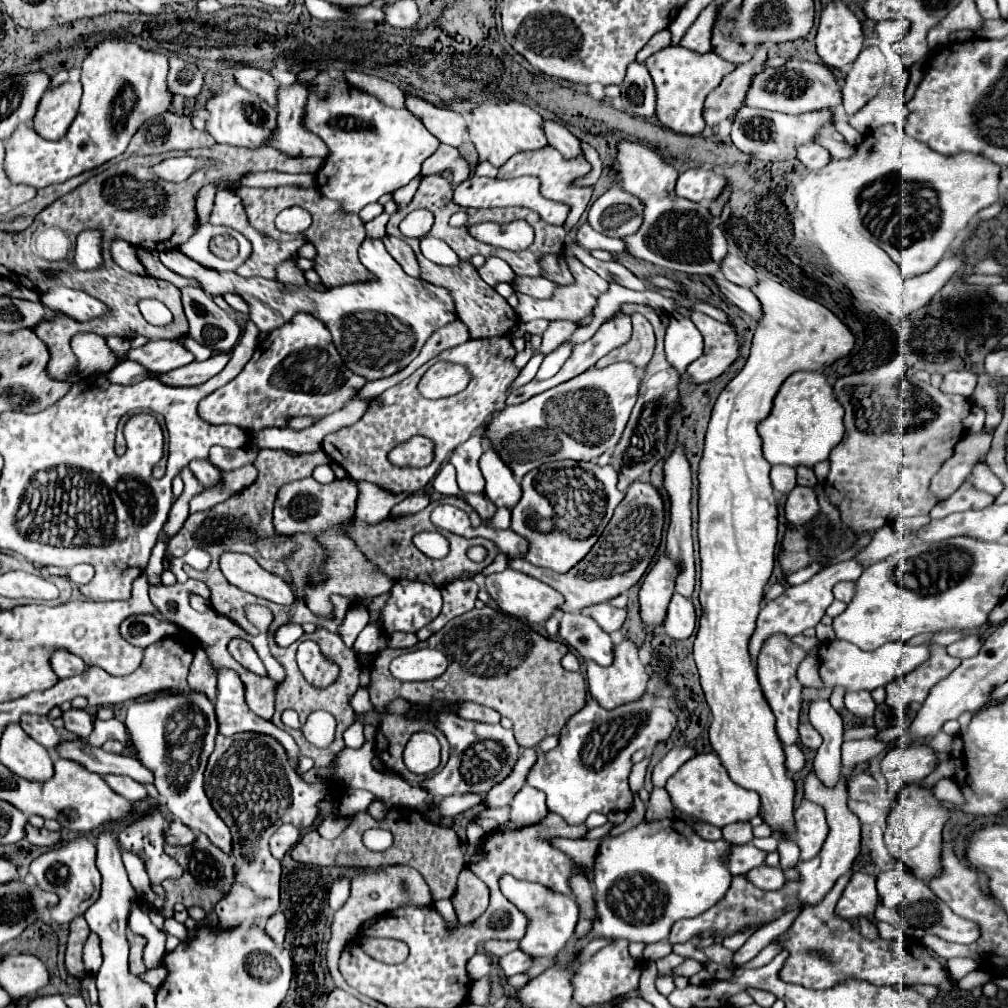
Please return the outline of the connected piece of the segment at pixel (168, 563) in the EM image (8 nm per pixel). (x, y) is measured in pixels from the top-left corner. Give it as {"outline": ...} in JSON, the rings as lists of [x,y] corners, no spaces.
{"outline":[[[165,553],[163,558],[164,569],[173,572],[177,578],[177,581],[180,583],[184,583],[189,579],[189,577],[183,570],[184,563],[185,561],[183,560],[183,558],[172,557],[169,553]]]}

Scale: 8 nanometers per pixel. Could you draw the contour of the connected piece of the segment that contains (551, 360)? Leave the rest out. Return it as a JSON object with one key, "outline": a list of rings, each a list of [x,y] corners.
{"outline":[[[564,342],[562,346],[558,346],[556,352],[550,352],[550,354],[544,358],[544,362],[542,362],[536,378],[550,378],[550,376],[554,376],[554,374],[562,368],[562,364],[564,364],[566,358],[570,356],[570,352],[572,352],[572,344],[566,344],[566,342]]]}

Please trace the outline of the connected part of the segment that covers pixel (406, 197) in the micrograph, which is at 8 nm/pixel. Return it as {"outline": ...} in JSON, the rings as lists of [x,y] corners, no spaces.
{"outline":[[[418,176],[414,182],[410,182],[406,188],[402,188],[402,190],[396,190],[396,192],[392,194],[392,200],[396,202],[398,210],[406,208],[406,206],[412,202],[412,198],[414,198],[414,192],[416,192],[416,188],[418,188],[418,182],[420,182],[420,176]]]}

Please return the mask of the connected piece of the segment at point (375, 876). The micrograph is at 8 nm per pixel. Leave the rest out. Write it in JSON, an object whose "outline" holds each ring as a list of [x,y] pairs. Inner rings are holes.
{"outline":[[[394,865],[386,866],[384,870],[378,870],[378,872],[362,872],[358,876],[352,878],[352,888],[350,888],[350,896],[346,900],[346,904],[336,910],[334,914],[334,922],[332,922],[332,938],[328,942],[328,948],[326,948],[326,964],[328,964],[328,970],[332,974],[332,980],[336,984],[336,988],[342,988],[346,992],[350,992],[352,988],[346,986],[342,974],[338,972],[338,954],[342,952],[342,946],[346,946],[346,942],[350,942],[350,938],[354,938],[354,934],[358,934],[358,926],[370,918],[374,918],[376,914],[382,914],[382,912],[388,912],[388,910],[396,910],[398,906],[406,904],[408,902],[414,902],[414,904],[420,904],[420,906],[426,906],[426,904],[432,904],[432,894],[430,894],[430,888],[428,884],[424,882],[422,874],[408,865]],[[400,884],[406,884],[406,888],[400,888]]]}

